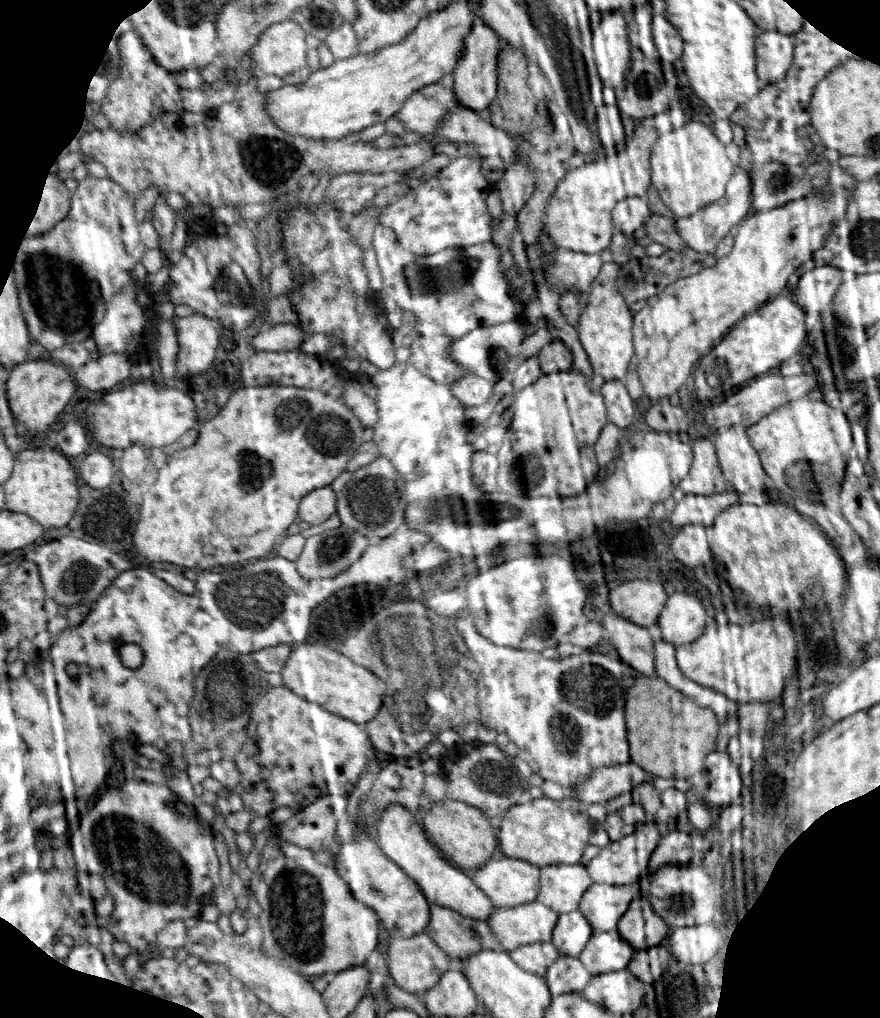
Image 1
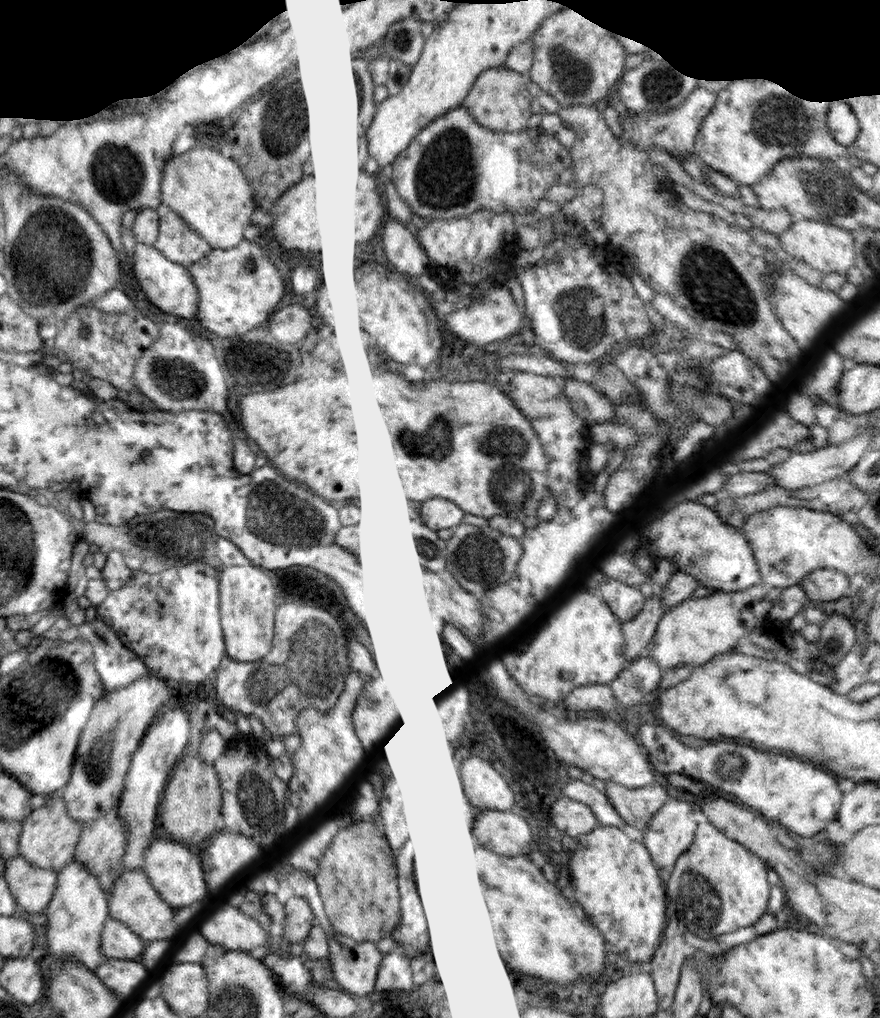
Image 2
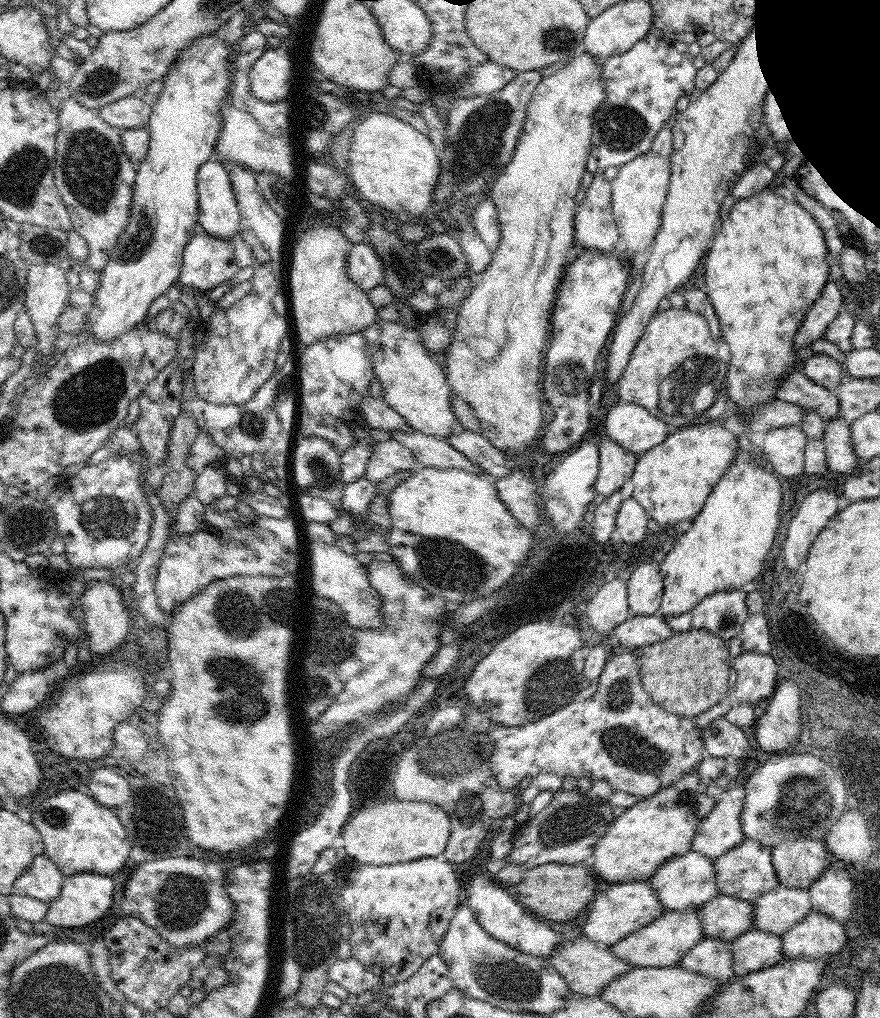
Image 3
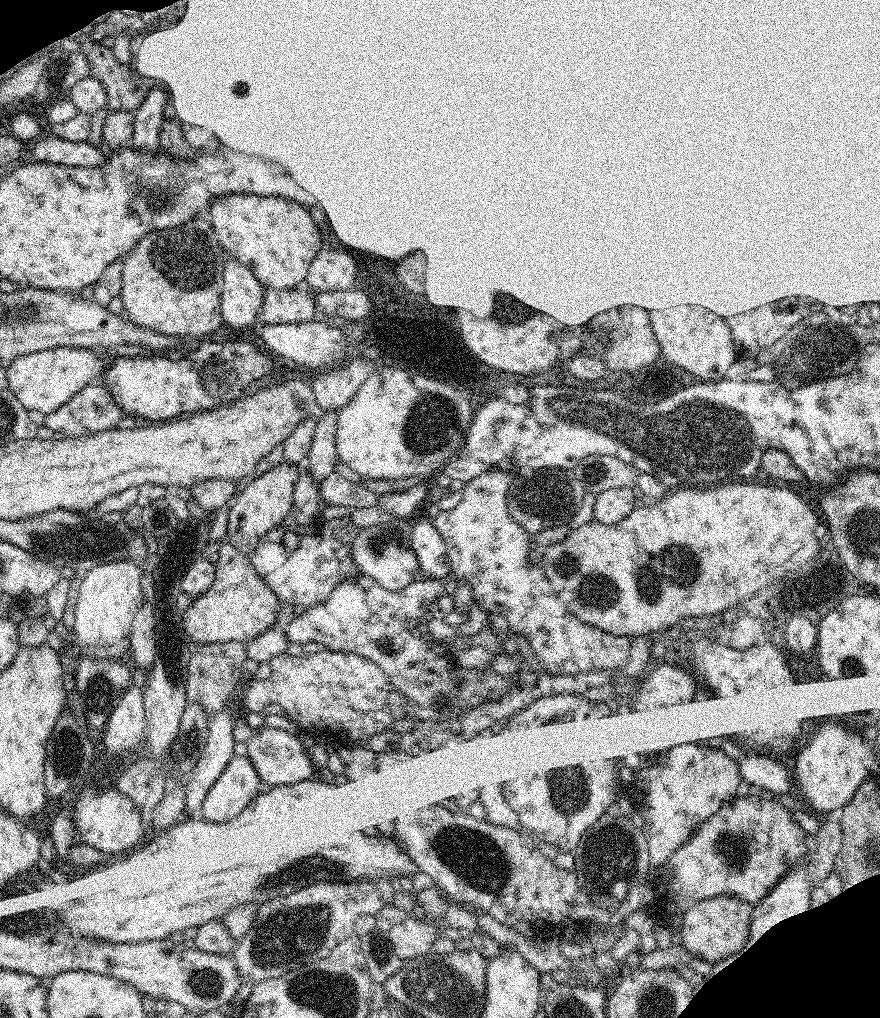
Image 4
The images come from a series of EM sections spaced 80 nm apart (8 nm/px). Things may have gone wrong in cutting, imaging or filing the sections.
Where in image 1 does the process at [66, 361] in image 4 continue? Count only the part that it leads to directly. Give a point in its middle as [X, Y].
[863, 300]

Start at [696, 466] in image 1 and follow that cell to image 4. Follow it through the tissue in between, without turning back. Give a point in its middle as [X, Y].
[294, 306]

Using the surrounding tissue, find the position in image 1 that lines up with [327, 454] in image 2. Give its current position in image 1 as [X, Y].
[220, 527]

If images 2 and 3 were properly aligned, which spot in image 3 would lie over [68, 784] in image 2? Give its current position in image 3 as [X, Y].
[542, 1013]

